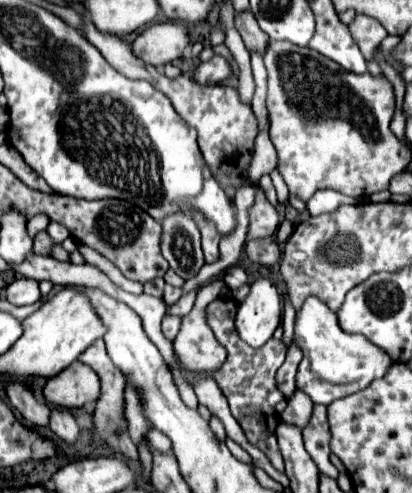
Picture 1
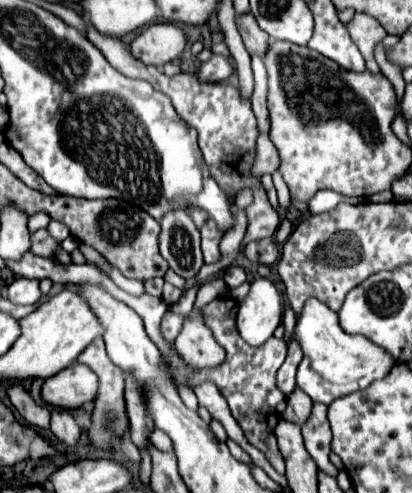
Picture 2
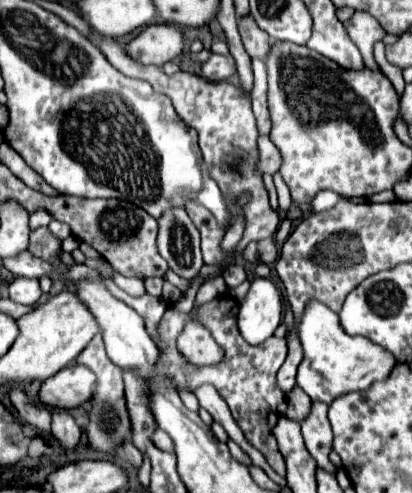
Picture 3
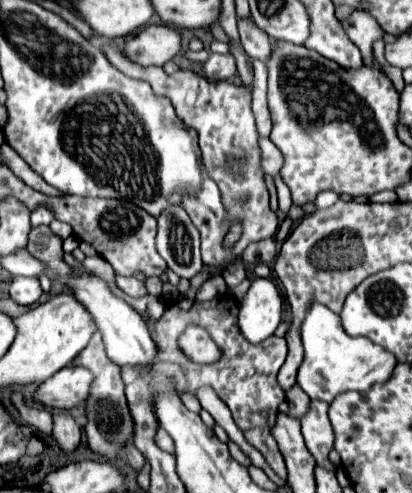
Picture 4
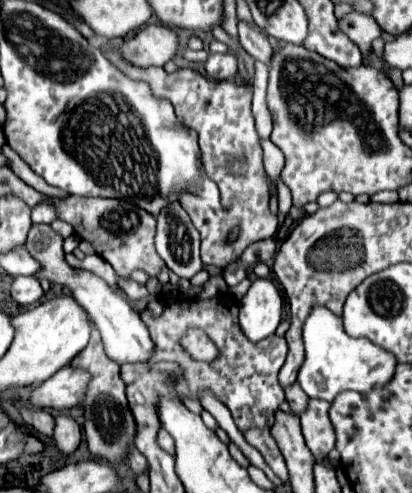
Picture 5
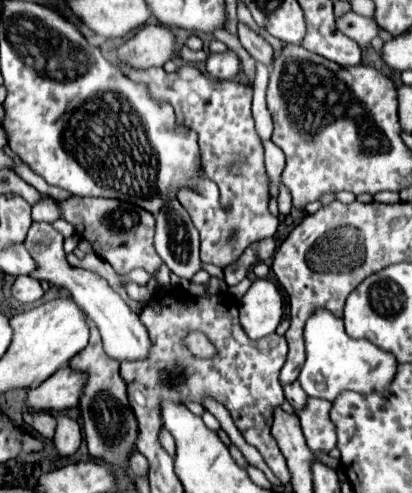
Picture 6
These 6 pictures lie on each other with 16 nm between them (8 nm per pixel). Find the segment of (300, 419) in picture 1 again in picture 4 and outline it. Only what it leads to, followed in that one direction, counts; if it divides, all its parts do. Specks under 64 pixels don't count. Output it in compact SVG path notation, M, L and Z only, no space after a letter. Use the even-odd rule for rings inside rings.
M294 384L292 388L288 388L286 400L290 404L290 412L288 414L294 416L294 418L302 418L302 414L308 410L308 404L310 404L308 394L304 394L298 384Z

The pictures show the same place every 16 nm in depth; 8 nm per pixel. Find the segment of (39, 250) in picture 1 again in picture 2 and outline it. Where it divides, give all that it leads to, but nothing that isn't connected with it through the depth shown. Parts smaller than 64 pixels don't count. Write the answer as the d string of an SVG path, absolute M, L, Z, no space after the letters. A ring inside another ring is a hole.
M48 228L36 230L36 234L32 234L30 240L32 240L32 254L48 258L48 260L56 260L56 248L60 244L56 240L52 240Z

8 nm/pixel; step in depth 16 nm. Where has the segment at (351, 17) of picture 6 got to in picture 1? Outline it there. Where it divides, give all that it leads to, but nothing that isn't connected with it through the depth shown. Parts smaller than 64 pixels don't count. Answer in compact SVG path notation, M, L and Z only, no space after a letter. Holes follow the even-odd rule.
M356 14L352 24L348 24L352 38L360 46L360 52L368 60L368 71L373 76L383 76L383 72L376 60L374 60L374 48L388 36L388 32L382 28L382 24L366 14Z

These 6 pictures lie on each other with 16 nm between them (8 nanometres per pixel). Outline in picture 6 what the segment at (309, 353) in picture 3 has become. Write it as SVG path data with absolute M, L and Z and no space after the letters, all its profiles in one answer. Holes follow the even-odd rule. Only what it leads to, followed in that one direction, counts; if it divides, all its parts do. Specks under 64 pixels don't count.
M316 310L304 328L306 340L306 362L302 366L298 382L304 392L314 398L334 400L338 394L352 390L358 394L372 394L388 390L396 376L396 358L368 340L354 340L344 332L344 322L330 312Z

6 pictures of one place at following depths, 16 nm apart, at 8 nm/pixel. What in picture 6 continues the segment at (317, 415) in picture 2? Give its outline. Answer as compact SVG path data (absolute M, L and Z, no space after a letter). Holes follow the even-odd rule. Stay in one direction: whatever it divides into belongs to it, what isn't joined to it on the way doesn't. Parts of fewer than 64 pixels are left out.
M308 398L308 404L298 412L304 438L312 452L330 452L336 446L336 426L330 418L332 402Z

